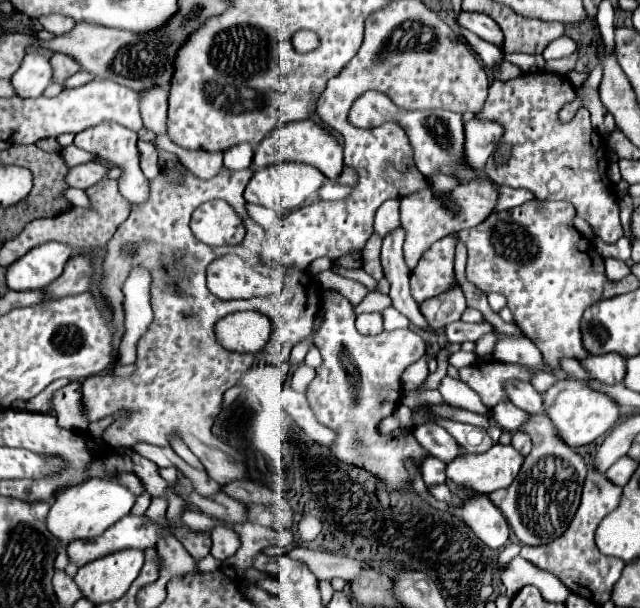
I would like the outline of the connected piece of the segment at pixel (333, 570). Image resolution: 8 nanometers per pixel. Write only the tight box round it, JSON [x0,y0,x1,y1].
[288,547,366,581]

